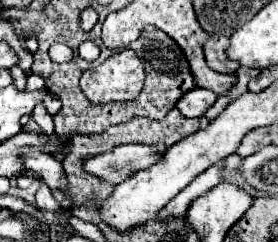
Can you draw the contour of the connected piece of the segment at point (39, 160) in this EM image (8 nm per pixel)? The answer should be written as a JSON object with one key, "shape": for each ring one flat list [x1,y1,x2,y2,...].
{"shape":[[27,151,27,155,23,155,23,163,25,169,39,173,41,179,49,185,49,189,65,187,65,171,61,167,61,161,57,161,53,155,41,151]]}

